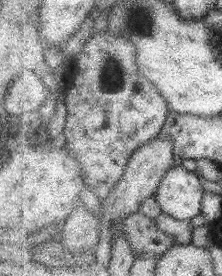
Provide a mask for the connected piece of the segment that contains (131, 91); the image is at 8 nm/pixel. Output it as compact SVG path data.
M108 27L105 32L94 32L89 37L82 52L75 58L75 64L78 73L74 75L70 91L64 98L64 114L60 117L57 130L74 157L82 164L82 175L90 188L92 199L103 202L113 193L118 181L123 179L131 155L162 132L171 110L167 99L159 94L157 87L138 71L137 49L133 43L122 34L113 34Z

